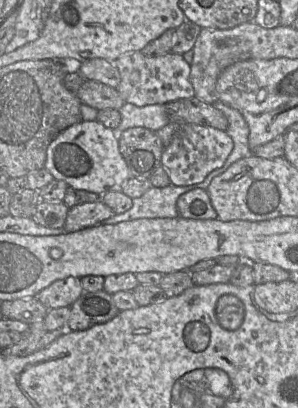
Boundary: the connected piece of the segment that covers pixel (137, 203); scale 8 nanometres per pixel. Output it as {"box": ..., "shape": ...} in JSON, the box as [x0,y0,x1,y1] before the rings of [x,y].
{"box":[101,167,224,224],"shape":[[[222,167],[213,170],[204,181],[187,186],[176,186],[172,183],[164,188],[151,187],[141,197],[133,199],[132,207],[121,214],[115,214],[101,224],[116,224],[140,218],[176,218],[179,215],[177,209],[178,198],[193,189],[207,190],[211,181],[224,173]]]}

